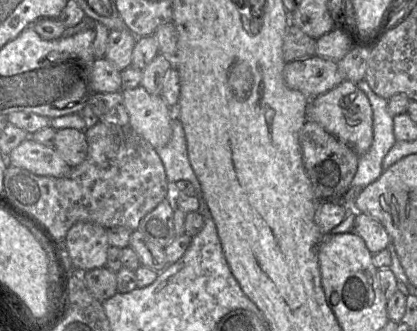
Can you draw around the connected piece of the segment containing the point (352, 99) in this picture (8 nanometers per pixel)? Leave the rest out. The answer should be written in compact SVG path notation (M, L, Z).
M343 79L331 90L310 98L307 119L320 124L327 132L352 148L359 156L370 148L373 141L373 111L366 94L357 84Z

